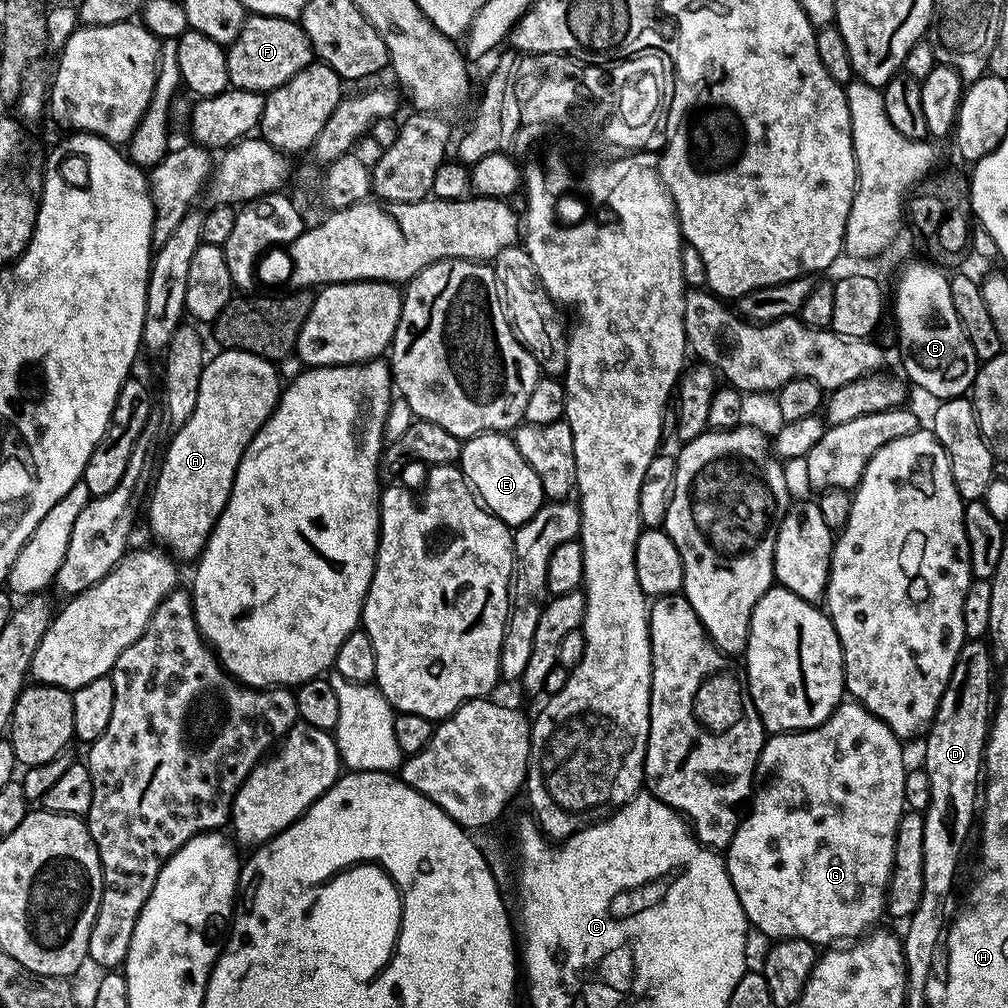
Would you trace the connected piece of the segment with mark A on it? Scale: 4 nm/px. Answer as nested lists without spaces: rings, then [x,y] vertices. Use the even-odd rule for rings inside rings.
[[[220,350],[217,353],[213,360],[211,357],[205,363],[202,382],[198,382],[198,406],[194,406],[194,414],[190,414],[188,421],[175,429],[176,437],[169,442],[168,449],[164,452],[164,461],[161,464],[159,461],[158,471],[146,500],[148,524],[152,527],[153,534],[180,562],[195,561],[203,554],[206,542],[230,498],[244,452],[258,430],[262,430],[262,426],[272,417],[282,391],[280,373],[273,361],[263,360],[249,352]]]

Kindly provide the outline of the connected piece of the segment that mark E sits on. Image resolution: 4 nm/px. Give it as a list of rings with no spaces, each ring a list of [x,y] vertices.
[[[479,432],[476,436],[467,437],[460,445],[458,467],[480,503],[513,530],[530,522],[546,502],[538,474],[534,474],[534,470],[530,470],[530,462],[518,454],[518,446],[511,435]]]

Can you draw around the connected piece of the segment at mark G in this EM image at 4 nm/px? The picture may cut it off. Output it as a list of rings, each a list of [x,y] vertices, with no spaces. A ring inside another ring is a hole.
[[[855,702],[837,704],[834,711],[826,718],[826,722],[822,722],[816,728],[806,728],[802,732],[781,732],[769,735],[765,739],[756,770],[757,773],[765,772],[769,776],[768,785],[761,792],[759,789],[755,793],[746,815],[741,819],[738,830],[726,849],[730,882],[738,894],[738,902],[742,902],[742,910],[746,914],[749,925],[755,931],[757,928],[762,935],[769,936],[767,939],[772,942],[786,938],[804,938],[806,942],[817,946],[823,946],[823,944],[832,946],[837,942],[848,942],[853,938],[859,938],[873,926],[879,925],[876,923],[879,922],[880,916],[885,915],[884,899],[888,893],[888,883],[892,873],[898,822],[906,811],[904,802],[906,763],[904,764],[904,752],[900,747],[902,747],[902,741],[894,734],[894,730],[890,730],[890,726],[882,722],[882,718],[878,718],[873,712]]]

